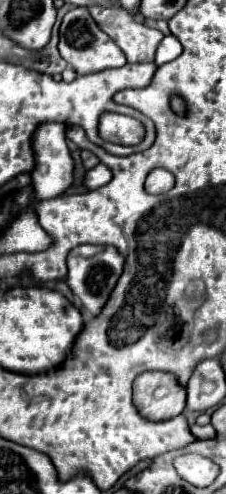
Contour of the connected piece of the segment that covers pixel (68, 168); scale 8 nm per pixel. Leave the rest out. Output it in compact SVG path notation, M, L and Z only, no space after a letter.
M40 125L36 131L36 169L32 179L38 199L60 197L74 183L74 159L66 147L66 127Z

